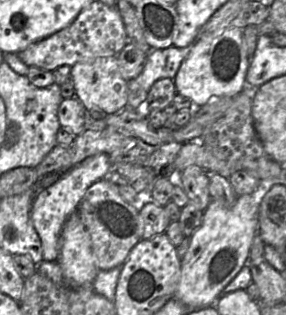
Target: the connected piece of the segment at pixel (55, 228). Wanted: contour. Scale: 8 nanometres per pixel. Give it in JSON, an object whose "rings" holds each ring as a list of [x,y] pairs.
{"rings":[[[99,153],[86,158],[63,173],[55,183],[36,193],[30,217],[41,239],[44,261],[57,261],[60,254],[61,232],[66,220],[74,212],[79,213],[79,205],[87,189],[98,180],[105,178],[111,169],[112,163],[109,156],[105,153]]]}

